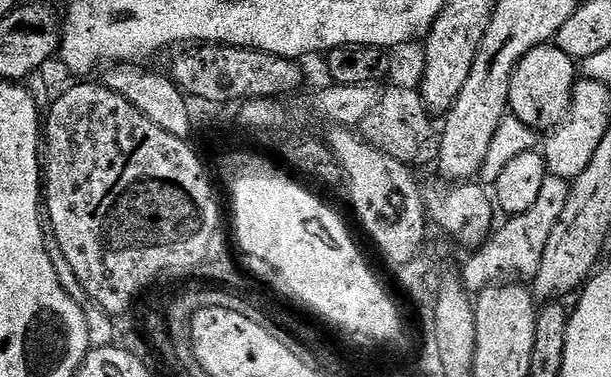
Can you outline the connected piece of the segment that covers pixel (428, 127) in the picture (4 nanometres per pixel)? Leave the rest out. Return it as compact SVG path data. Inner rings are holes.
M393 85L387 89L381 91L377 104L362 121L360 130L366 141L411 168L426 166L429 162L430 165L437 163L440 134L422 95L417 89L409 90Z

